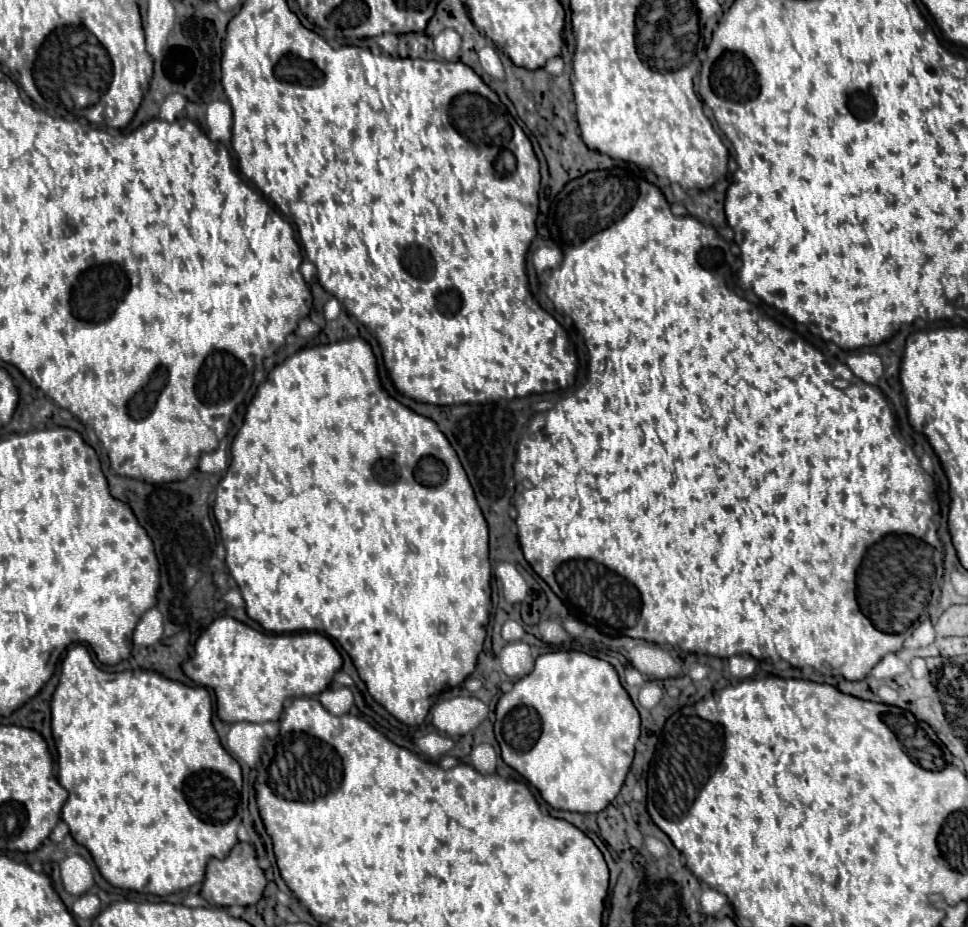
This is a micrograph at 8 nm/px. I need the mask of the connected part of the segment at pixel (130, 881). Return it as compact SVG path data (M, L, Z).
M78 644L68 650L64 662L62 662L62 676L56 686L56 692L50 702L52 710L52 736L56 742L58 752L58 782L68 790L68 800L62 808L62 820L68 824L72 838L86 846L100 870L100 874L118 888L124 890L136 890L144 894L156 894L156 896L168 896L172 892L180 892L190 888L192 884L200 884L204 880L204 868L210 858L226 858L234 844L238 842L236 830L240 824L238 816L238 802L240 802L240 790L242 790L242 770L240 764L222 748L216 730L212 728L212 700L206 688L202 686L184 686L180 682L172 682L168 678L162 678L156 672L148 670L126 670L118 674L102 672L94 666L86 646Z

